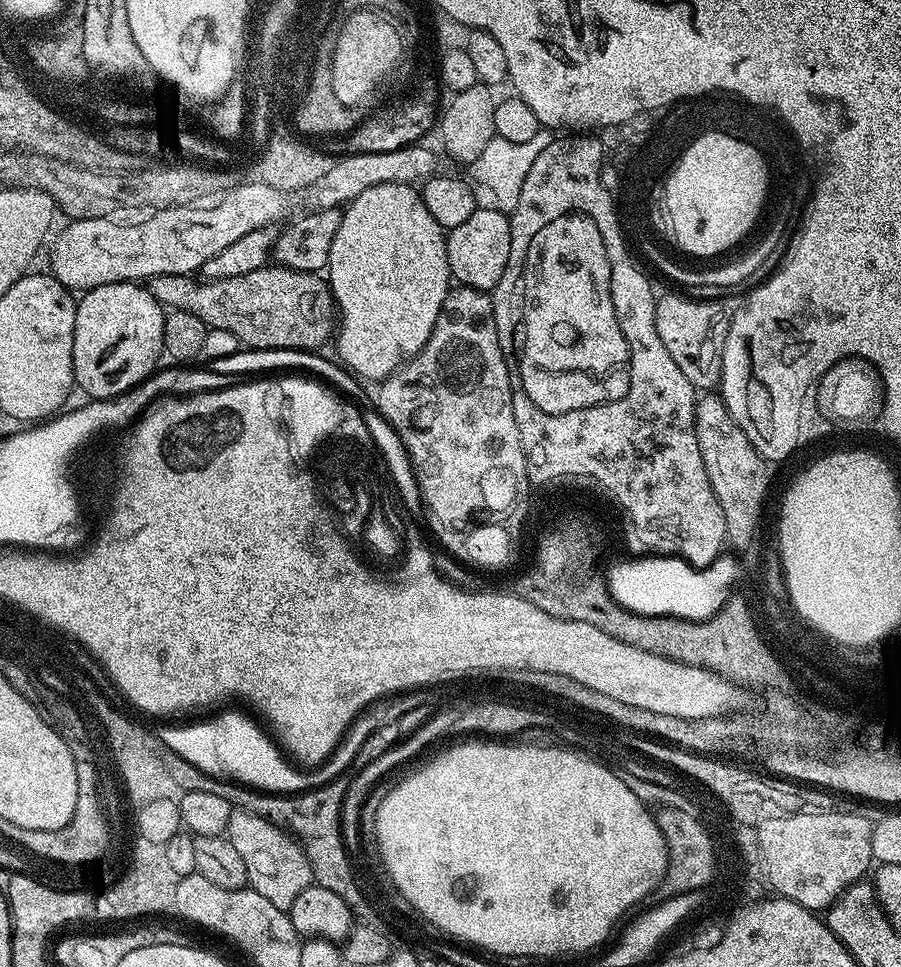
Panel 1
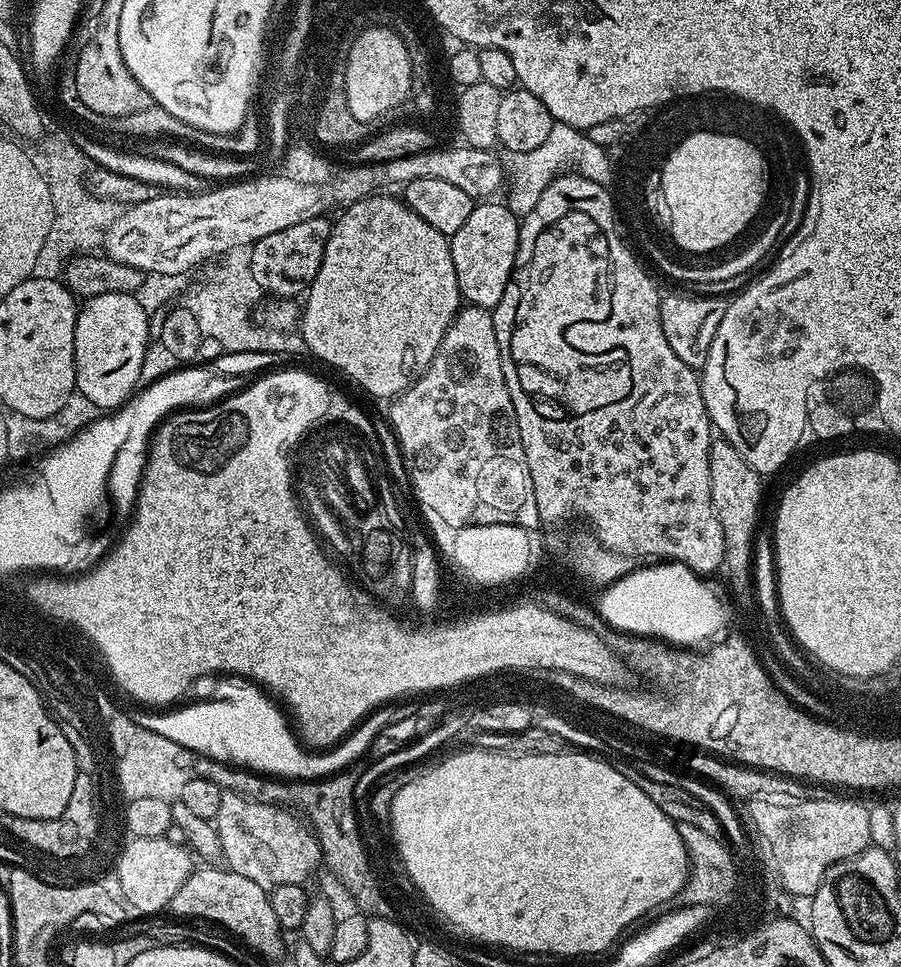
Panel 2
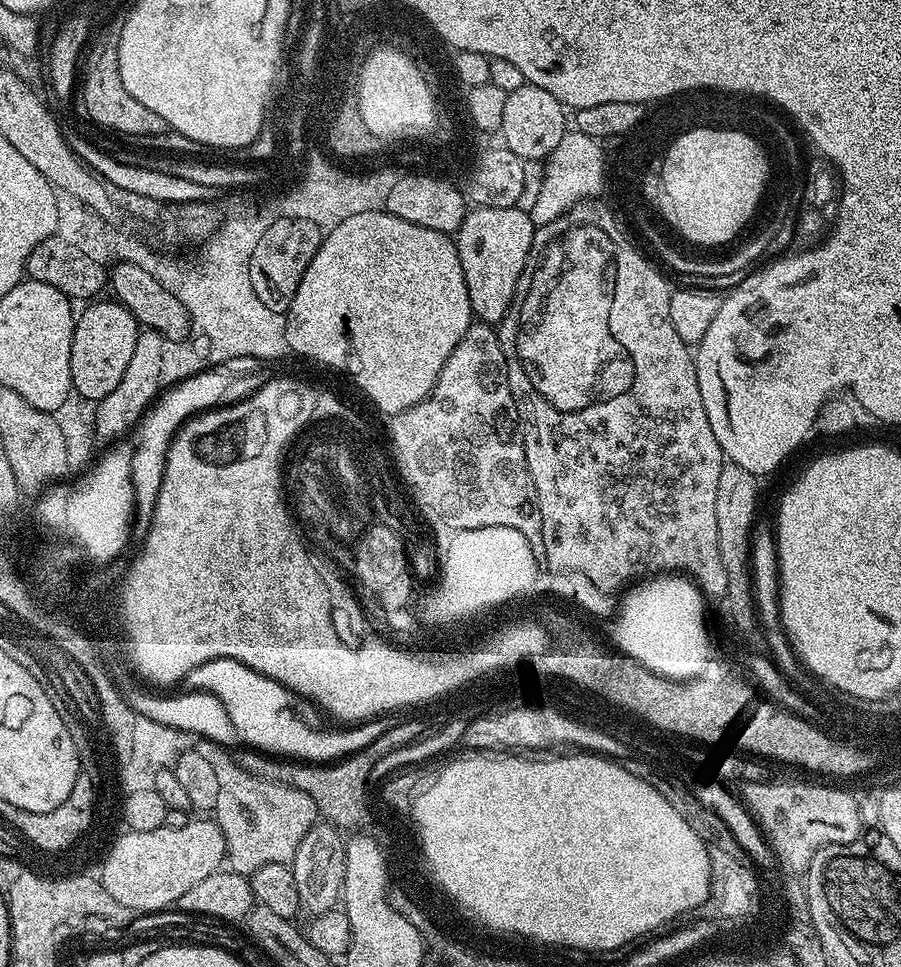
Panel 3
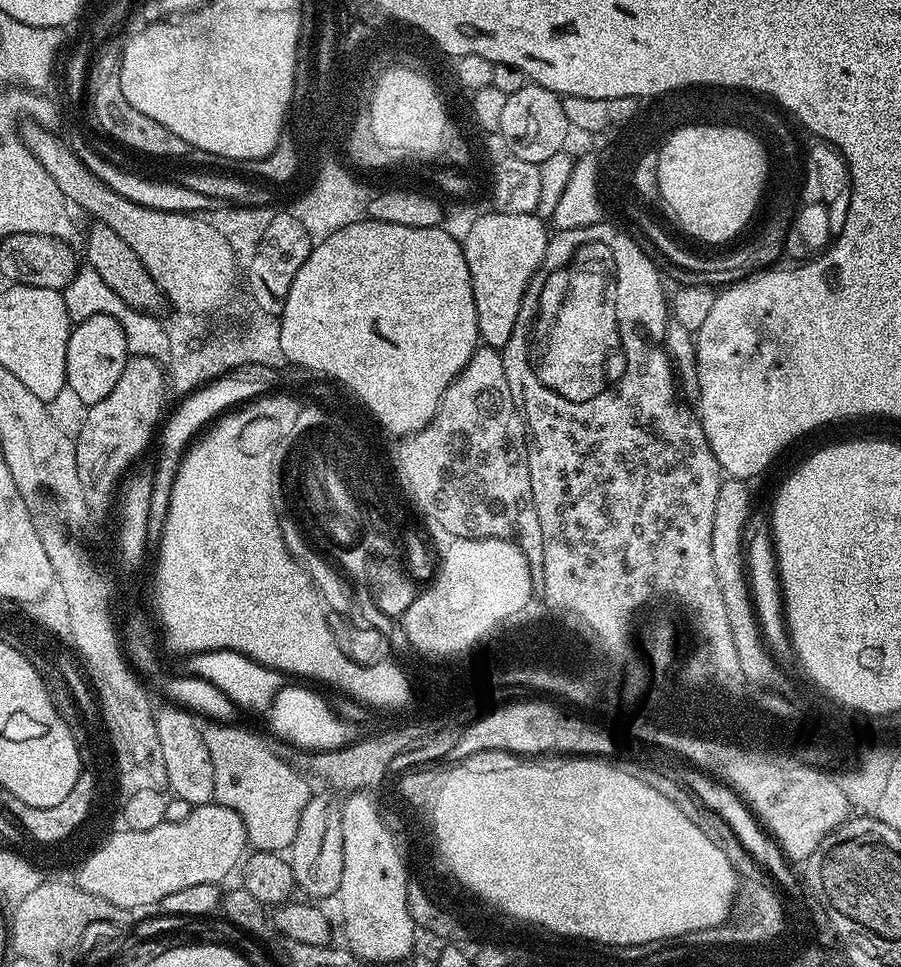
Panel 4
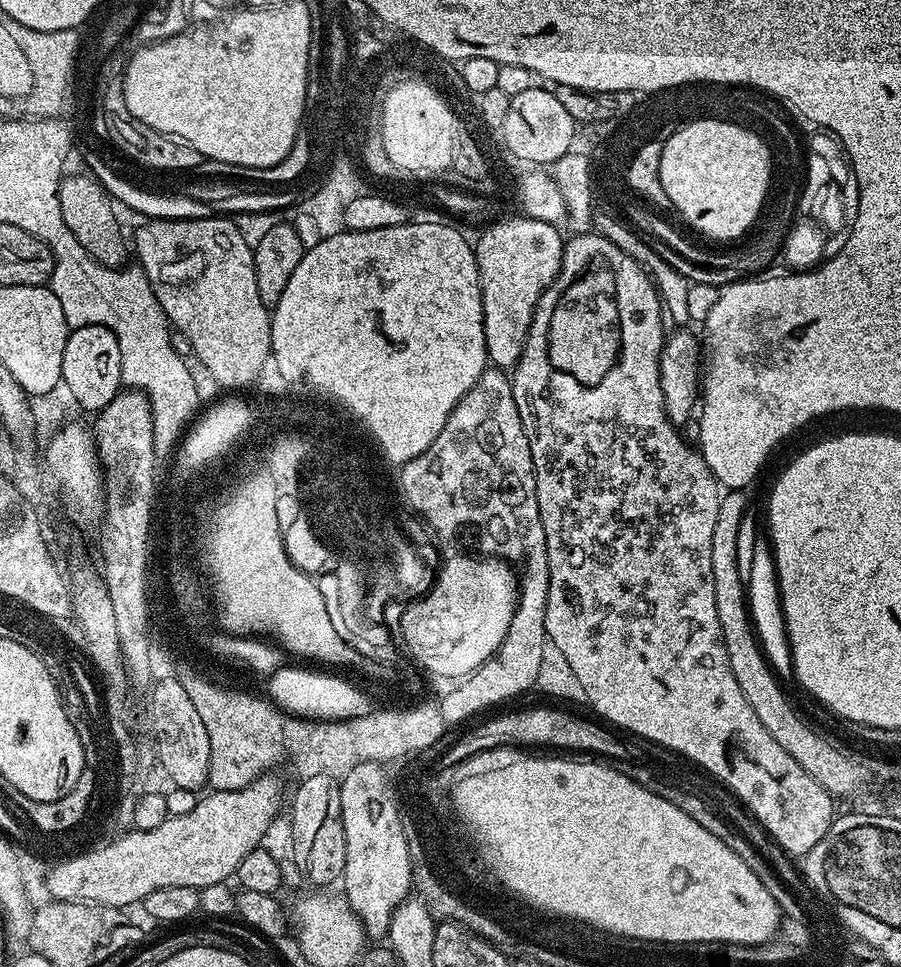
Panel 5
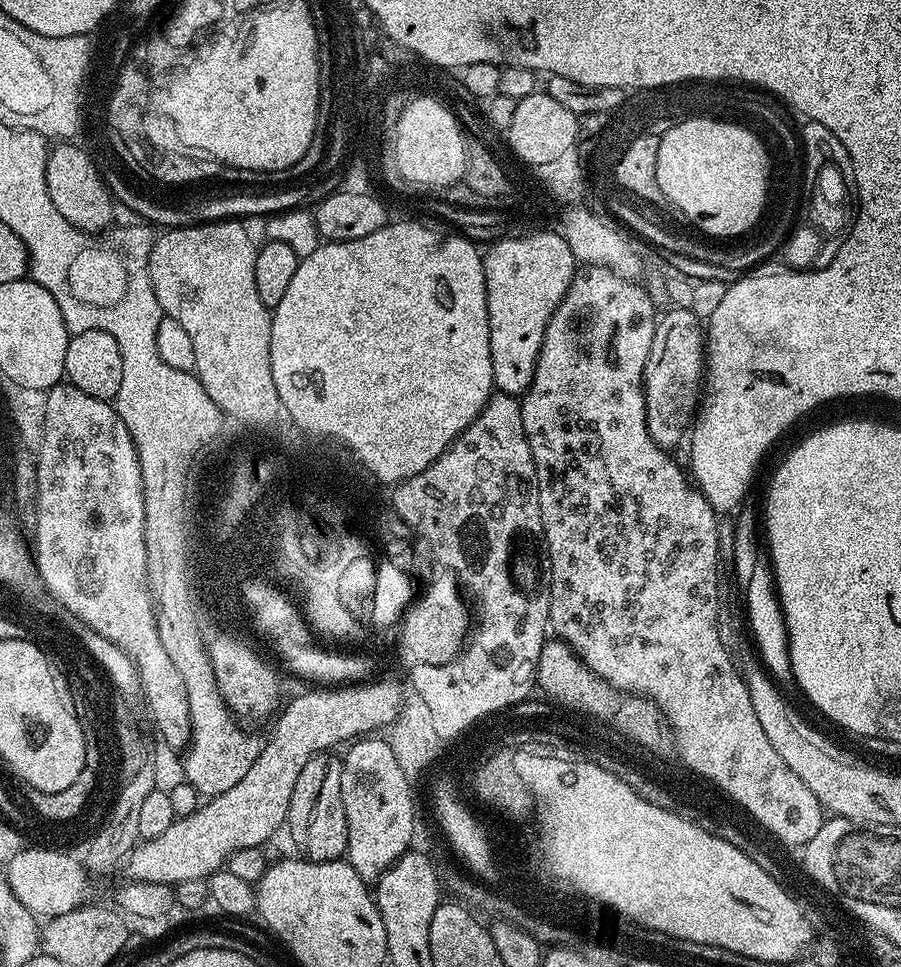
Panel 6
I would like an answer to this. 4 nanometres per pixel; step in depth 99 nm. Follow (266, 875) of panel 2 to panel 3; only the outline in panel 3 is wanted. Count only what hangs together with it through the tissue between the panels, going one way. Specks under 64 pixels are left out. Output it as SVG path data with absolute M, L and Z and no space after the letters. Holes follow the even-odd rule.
M208 742L204 746L202 753L218 776L219 793L214 819L224 835L227 867L234 872L250 874L260 866L270 866L270 862L291 865L302 838L305 838L307 832L317 823L318 813L314 798L310 798L310 794L302 790L294 790L290 786L267 780L266 777L259 776L255 772L249 772L239 759L235 760L228 753L231 751L225 750L219 743Z

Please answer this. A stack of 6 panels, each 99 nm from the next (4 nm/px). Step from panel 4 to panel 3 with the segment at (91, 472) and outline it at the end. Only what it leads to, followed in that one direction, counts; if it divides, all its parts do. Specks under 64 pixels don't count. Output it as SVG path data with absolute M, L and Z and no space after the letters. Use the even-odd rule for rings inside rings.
M143 327L137 331L133 355L129 365L126 366L122 382L106 398L97 401L95 405L94 435L97 441L114 442L125 437L154 404L163 387L160 382L159 369L164 342L164 337L153 328Z

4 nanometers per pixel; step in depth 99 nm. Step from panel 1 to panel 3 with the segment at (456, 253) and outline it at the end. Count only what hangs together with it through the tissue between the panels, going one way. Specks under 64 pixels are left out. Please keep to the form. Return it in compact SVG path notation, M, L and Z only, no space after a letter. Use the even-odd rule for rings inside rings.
M477 208L467 213L462 226L454 234L458 258L462 262L462 274L466 278L466 294L470 294L472 315L479 323L499 325L512 305L516 293L516 283L526 266L530 254L534 225L531 215L517 208Z

